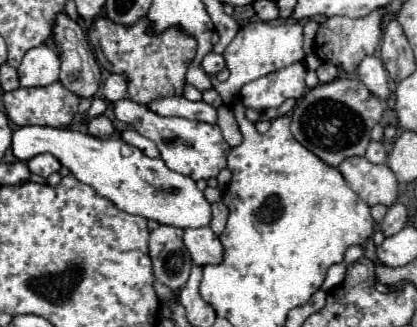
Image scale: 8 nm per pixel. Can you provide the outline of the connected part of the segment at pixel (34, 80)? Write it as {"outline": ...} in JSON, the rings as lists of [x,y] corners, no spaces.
{"outline":[[[38,45],[30,49],[20,67],[20,87],[44,87],[58,81],[60,75],[60,57],[48,45]]]}

